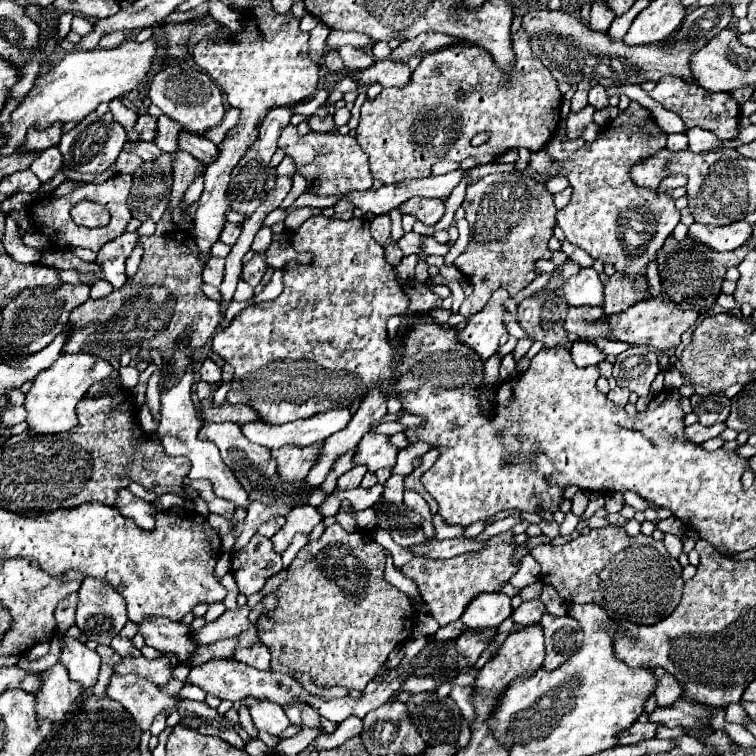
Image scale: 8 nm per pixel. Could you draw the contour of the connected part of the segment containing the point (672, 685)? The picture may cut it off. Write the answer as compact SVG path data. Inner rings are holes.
M655 668L653 674L657 676L657 686L653 690L653 696L657 700L659 706L669 706L675 700L679 700L681 696L681 686L677 684L677 680L673 676L669 676L663 668Z

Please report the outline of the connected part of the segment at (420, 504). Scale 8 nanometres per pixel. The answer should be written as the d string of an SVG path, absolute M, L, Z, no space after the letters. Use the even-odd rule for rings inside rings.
M413 490L405 492L405 504L407 504L407 508L409 508L409 510L415 510L417 514L421 514L421 518L431 520L429 506L427 506L427 502L425 502L417 492L413 492Z

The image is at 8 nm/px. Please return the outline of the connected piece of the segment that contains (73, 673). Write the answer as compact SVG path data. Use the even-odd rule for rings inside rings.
M65 638L59 662L63 662L63 666L67 668L69 678L73 682L79 682L83 688L89 690L97 684L99 654L95 650L89 650L83 642L75 638Z

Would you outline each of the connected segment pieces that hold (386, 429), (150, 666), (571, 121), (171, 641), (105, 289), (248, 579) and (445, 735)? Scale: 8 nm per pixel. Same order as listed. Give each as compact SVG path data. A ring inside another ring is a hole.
M386 422L379 424L374 432L375 433L381 433L385 435L392 435L398 432L403 432L405 433L407 430L407 426L404 426L398 422Z
M139 656L139 658L123 658L115 666L115 672L117 674L135 672L135 674L151 680L157 686L165 686L173 678L173 666L169 664L167 656L159 656L155 660L147 660L143 656Z
M585 106L581 112L577 112L577 114L571 112L571 114L567 116L567 138L569 138L569 140L581 138L583 130L587 128L587 124L593 122L593 112L595 112L595 108Z
M147 616L143 618L143 622L137 624L137 628L147 646L153 646L155 650L165 654L177 654L179 660L187 660L189 654L197 648L187 636L191 628L181 622Z
M87 272L87 276L95 279L91 286L91 298L103 298L113 291L113 286L106 280L100 280L95 275L95 272Z
M255 534L251 546L239 548L231 556L231 570L239 592L251 596L263 588L269 576L277 574L283 568L281 556L275 552L273 542L267 536Z
M417 692L407 700L407 710L427 746L457 740L463 716L451 696L439 698L437 692Z

